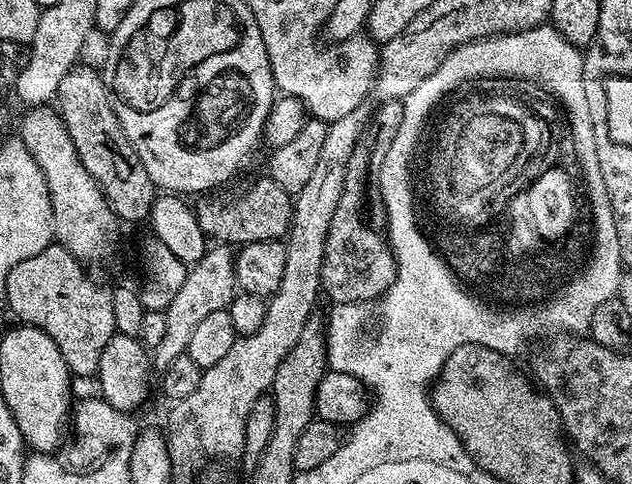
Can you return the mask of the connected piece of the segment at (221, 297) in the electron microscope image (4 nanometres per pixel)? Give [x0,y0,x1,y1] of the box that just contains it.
[154,243,236,366]

